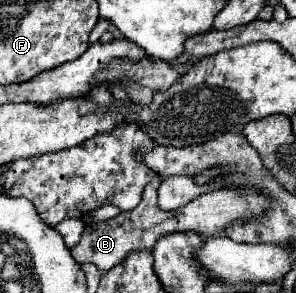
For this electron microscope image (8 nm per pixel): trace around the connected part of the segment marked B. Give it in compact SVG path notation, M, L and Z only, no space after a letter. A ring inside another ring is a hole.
M154 178L146 190L144 190L144 198L142 202L130 210L130 212L120 212L116 218L104 220L104 222L92 222L84 228L80 242L70 248L72 258L78 264L94 264L98 270L106 272L112 266L116 266L118 262L122 262L130 252L134 250L152 250L156 240L164 234L172 234L172 232L186 232L192 230L196 232L200 238L210 238L210 236L220 236L220 230L224 230L224 226L230 226L232 220L236 218L250 218L252 214L260 214L270 206L270 200L260 194L260 192L252 192L252 190L214 190L210 194L202 194L198 198L194 198L192 202L188 202L186 206L172 210L172 212L164 212L158 208L158 186L160 186L162 178Z

